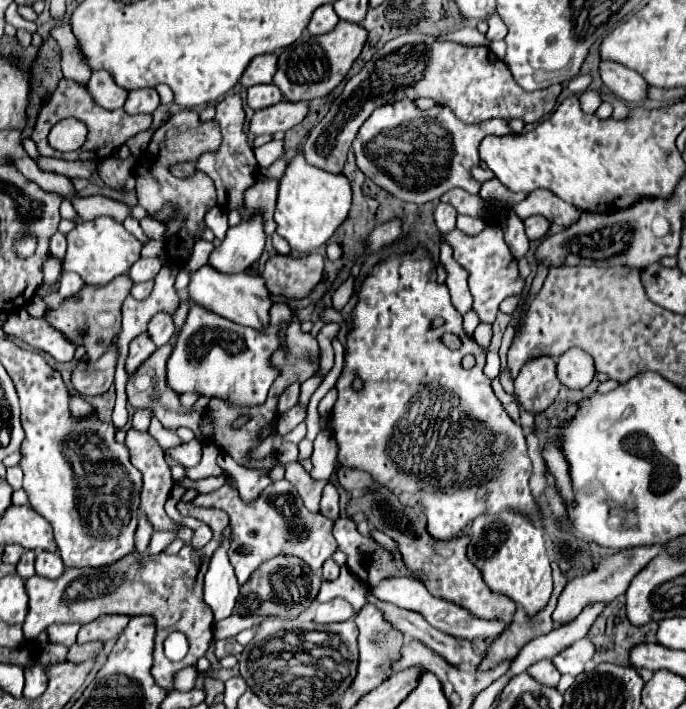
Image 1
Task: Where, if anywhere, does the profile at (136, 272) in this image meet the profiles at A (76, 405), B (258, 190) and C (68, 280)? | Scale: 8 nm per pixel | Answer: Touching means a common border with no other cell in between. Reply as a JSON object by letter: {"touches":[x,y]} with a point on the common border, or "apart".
{"A":"apart","B":"apart","C":"apart"}

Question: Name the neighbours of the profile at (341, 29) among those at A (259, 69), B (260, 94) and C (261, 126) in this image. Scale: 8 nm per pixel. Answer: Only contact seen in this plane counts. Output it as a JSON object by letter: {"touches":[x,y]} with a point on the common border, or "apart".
{"A":{"touches":[276,68]},"B":{"touches":[279,89]},"C":{"touches":[297,101]}}

